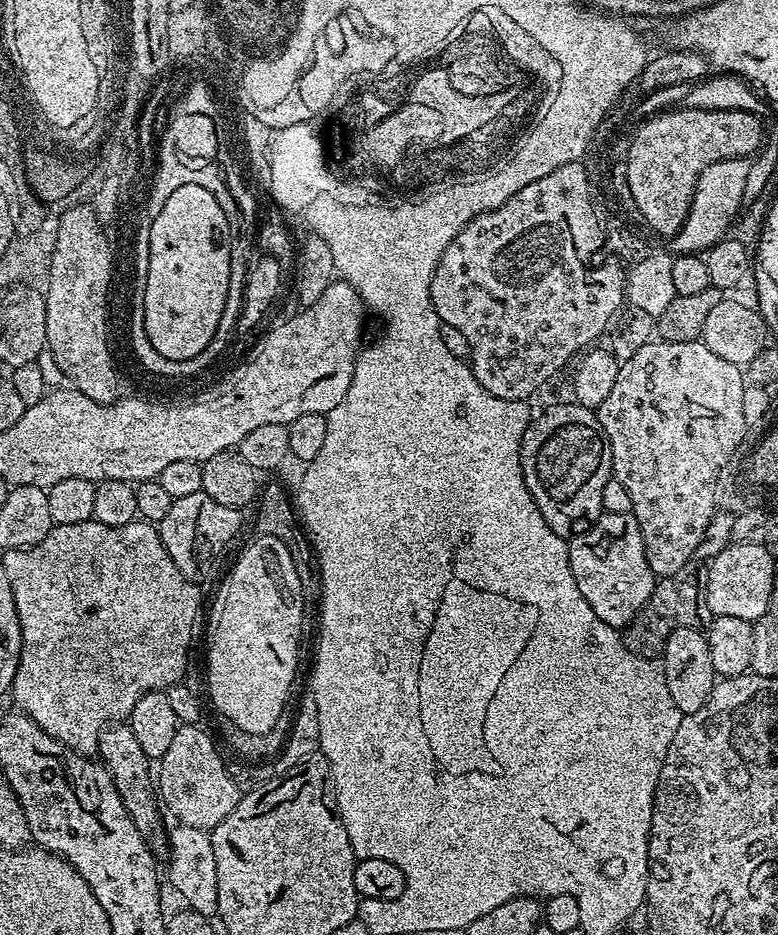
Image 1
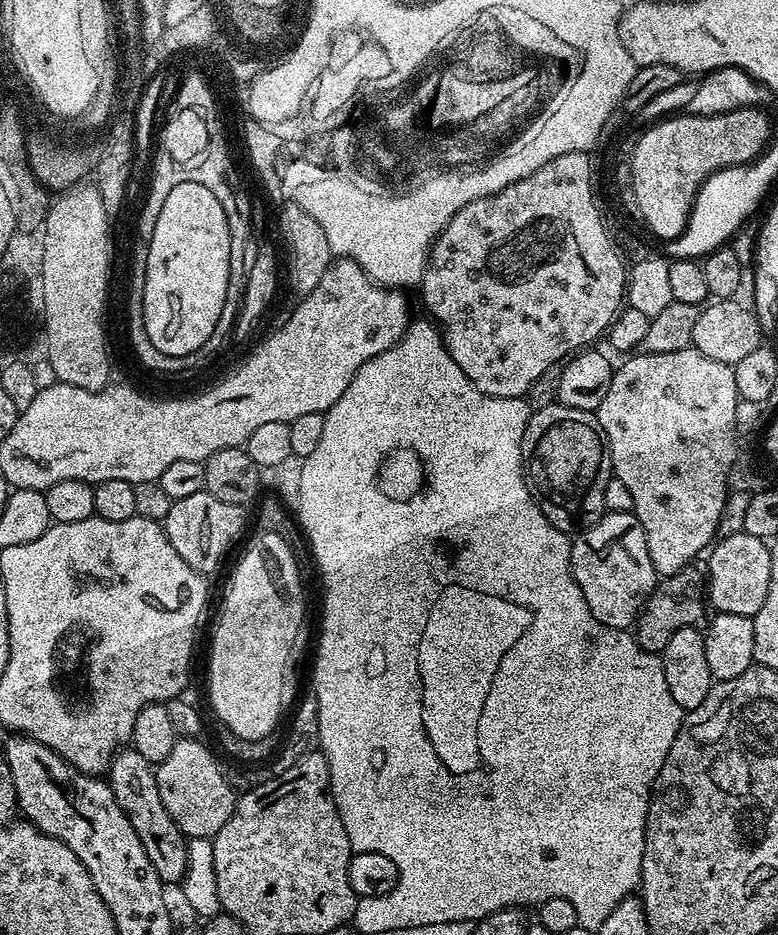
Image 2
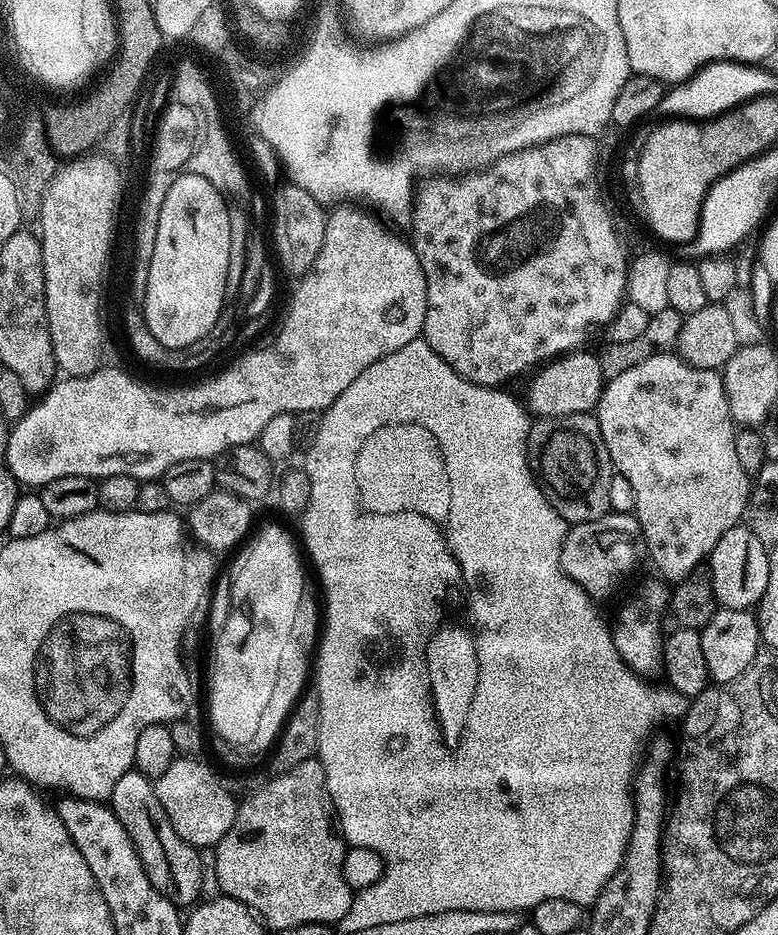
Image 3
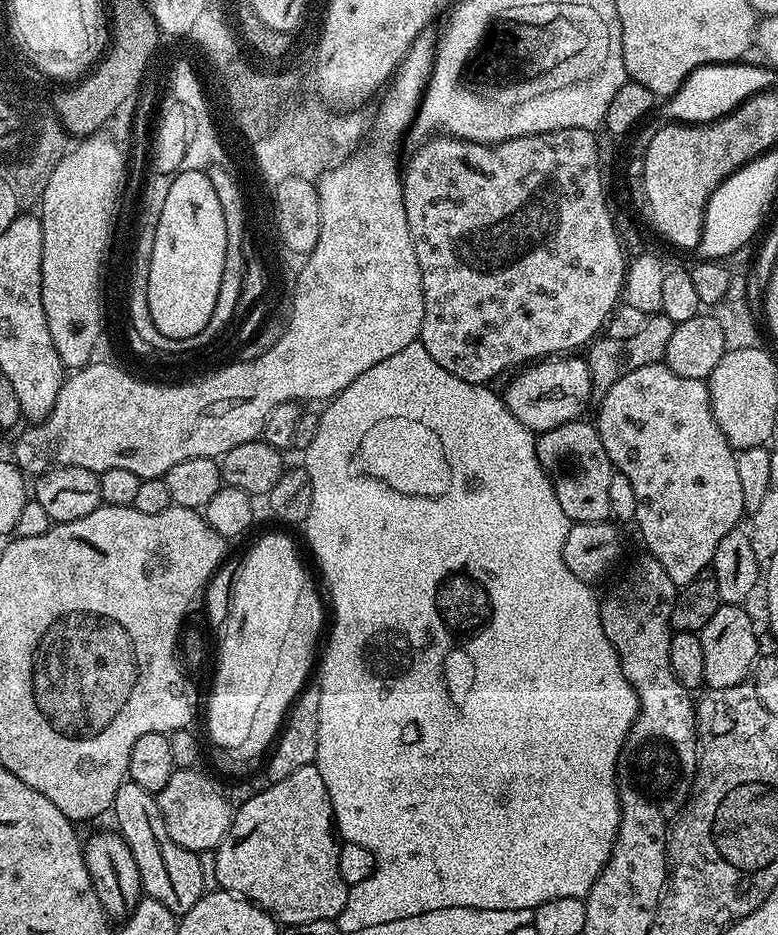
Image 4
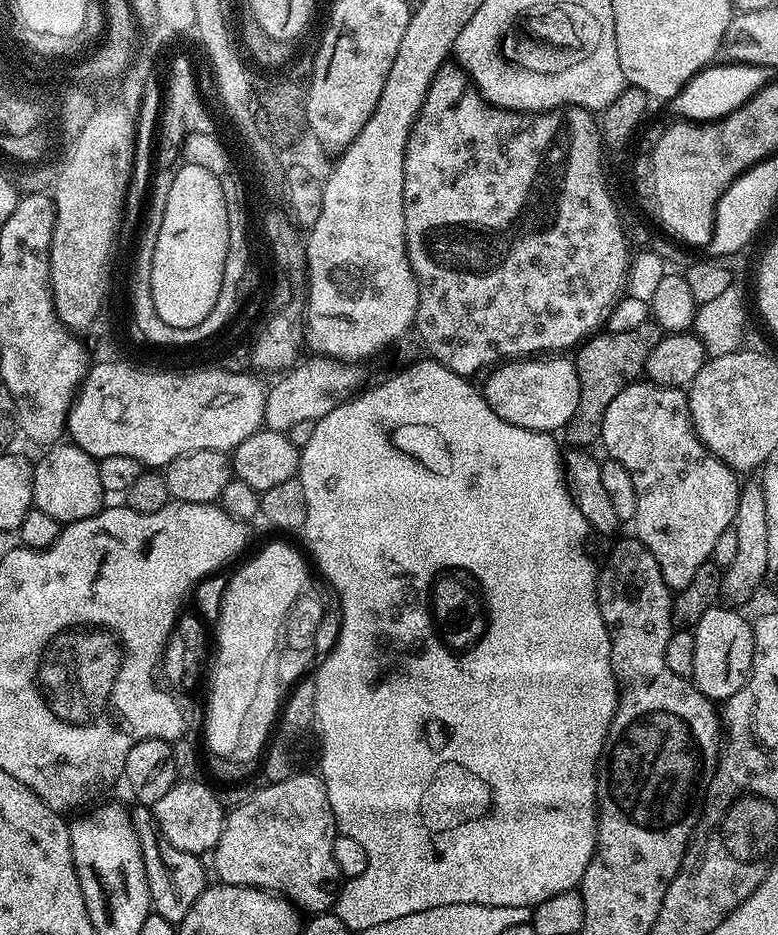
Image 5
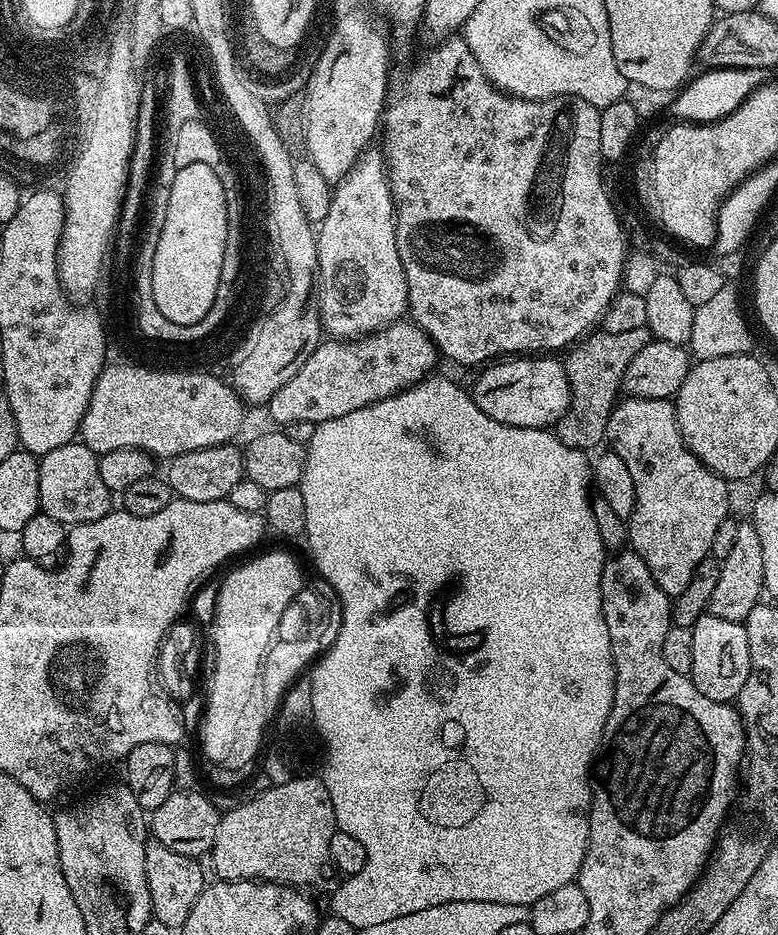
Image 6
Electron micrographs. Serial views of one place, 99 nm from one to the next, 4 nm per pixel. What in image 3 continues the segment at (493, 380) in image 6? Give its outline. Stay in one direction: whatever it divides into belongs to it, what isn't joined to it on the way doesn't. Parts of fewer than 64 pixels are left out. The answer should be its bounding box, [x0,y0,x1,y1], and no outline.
[526,350,606,417]

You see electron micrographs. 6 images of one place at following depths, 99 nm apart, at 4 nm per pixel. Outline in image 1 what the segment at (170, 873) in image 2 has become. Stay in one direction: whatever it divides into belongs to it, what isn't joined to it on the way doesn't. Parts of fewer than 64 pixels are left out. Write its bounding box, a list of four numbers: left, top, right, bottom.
[98,722,170,858]

